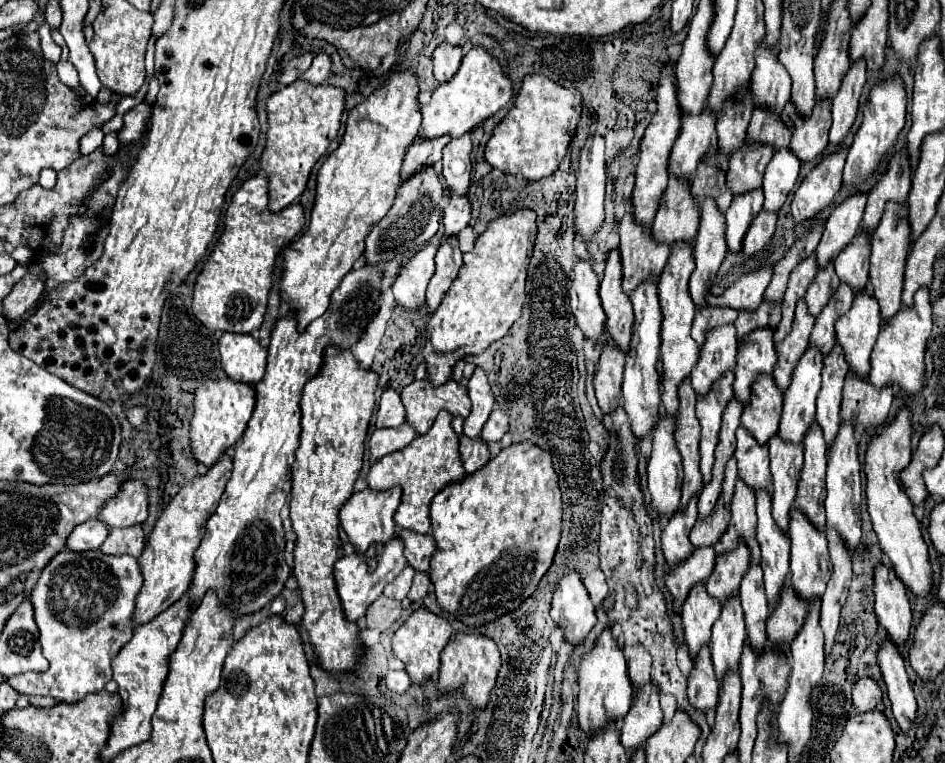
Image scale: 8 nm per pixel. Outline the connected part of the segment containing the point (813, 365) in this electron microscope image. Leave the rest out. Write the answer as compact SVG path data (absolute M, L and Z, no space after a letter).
M809 345L807 351L797 361L797 365L791 373L791 383L789 383L787 391L783 393L783 411L781 411L781 423L779 423L781 439L801 443L801 439L805 437L805 431L815 421L815 397L817 397L817 391L821 389L821 367L823 367L821 349L815 345Z

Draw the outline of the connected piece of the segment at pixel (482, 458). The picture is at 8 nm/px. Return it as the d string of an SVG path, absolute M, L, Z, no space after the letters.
M461 435L461 463L467 475L479 471L489 461L487 445L481 443L481 439L465 439Z

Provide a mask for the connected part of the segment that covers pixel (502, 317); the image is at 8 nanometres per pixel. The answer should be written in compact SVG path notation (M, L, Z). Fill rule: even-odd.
M521 209L515 215L499 217L489 223L489 227L477 237L473 251L463 255L463 267L457 273L455 281L451 283L449 291L445 293L441 305L431 315L427 323L427 341L429 345L423 347L423 357L427 365L427 375L433 387L443 385L451 379L451 369L459 359L469 355L483 353L493 341L507 335L509 327L521 317L521 307L525 301L525 275L529 265L529 253L533 251L533 239L537 237L537 223L535 213L529 209Z

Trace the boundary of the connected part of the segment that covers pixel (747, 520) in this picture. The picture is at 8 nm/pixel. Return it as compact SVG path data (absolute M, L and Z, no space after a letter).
M739 477L735 483L733 499L731 499L731 521L725 533L719 537L719 541L713 545L713 549L719 553L731 551L737 547L737 543L743 539L751 551L751 559L759 563L759 551L757 541L753 539L753 523L755 523L755 511L753 511L753 491L745 485L745 481Z

